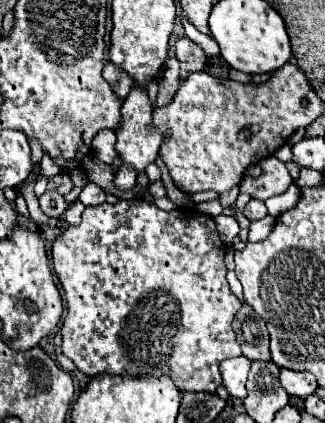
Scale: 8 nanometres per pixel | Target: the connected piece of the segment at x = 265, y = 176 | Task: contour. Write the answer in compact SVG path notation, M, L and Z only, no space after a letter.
M267 156L261 162L261 176L251 178L251 176L243 176L239 188L241 192L257 198L257 200L267 200L271 196L283 194L291 184L293 178L287 172L285 164L281 160L277 160L275 156Z

